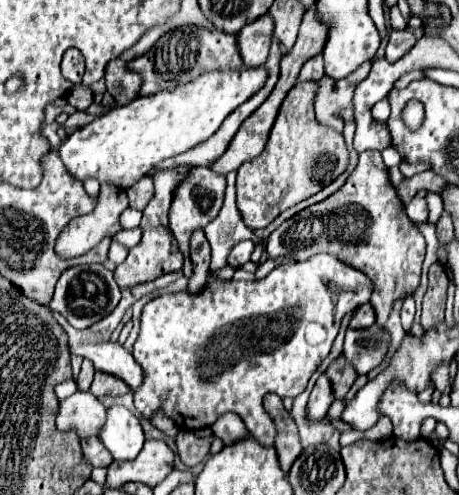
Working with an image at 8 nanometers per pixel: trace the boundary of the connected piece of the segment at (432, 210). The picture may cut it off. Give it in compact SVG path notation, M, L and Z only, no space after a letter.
M431 192L427 194L427 202L429 202L429 220L427 222L435 224L443 212L443 202L441 202L441 198L437 198L437 194L431 194Z

